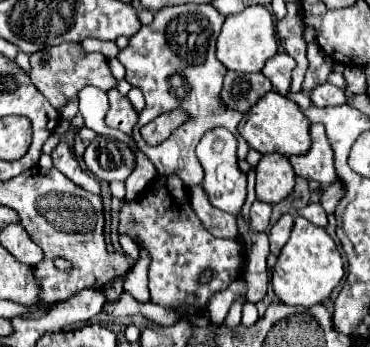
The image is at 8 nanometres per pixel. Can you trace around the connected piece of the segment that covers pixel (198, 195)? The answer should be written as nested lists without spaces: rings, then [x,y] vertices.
[[[195,186],[189,190],[189,200],[193,204],[195,214],[201,218],[203,226],[207,230],[211,230],[211,234],[215,234],[217,238],[233,238],[239,234],[237,230],[237,222],[233,214],[223,214],[221,210],[215,210],[211,206],[211,202],[207,200],[207,196],[203,194],[201,186]]]

